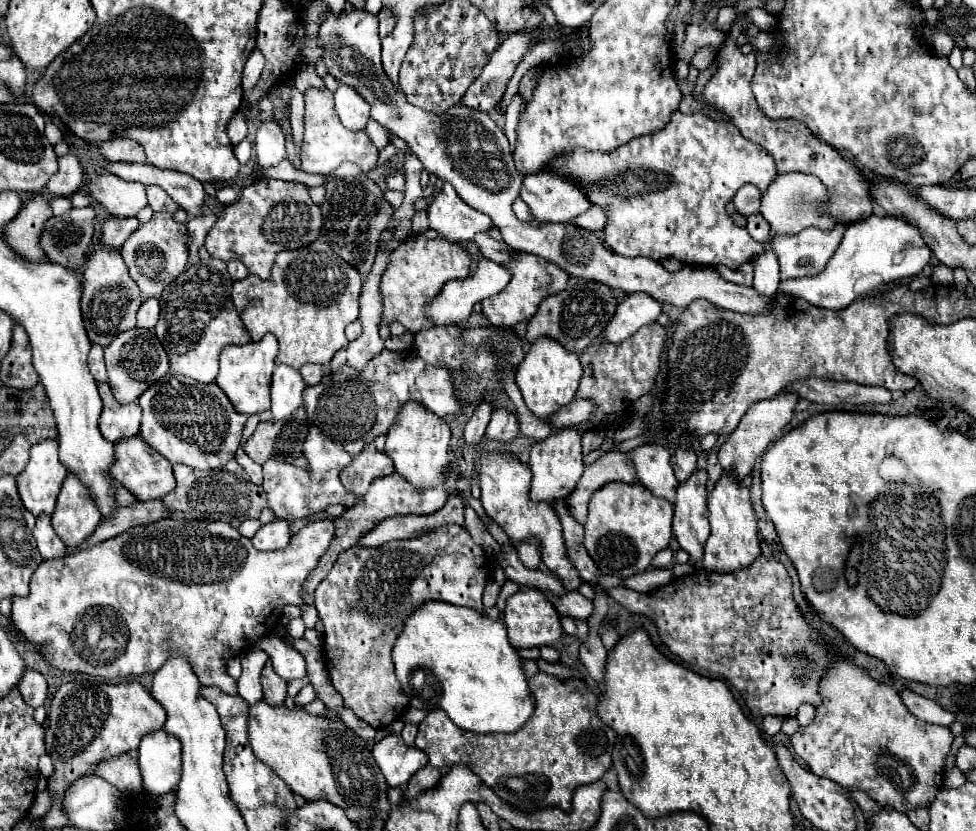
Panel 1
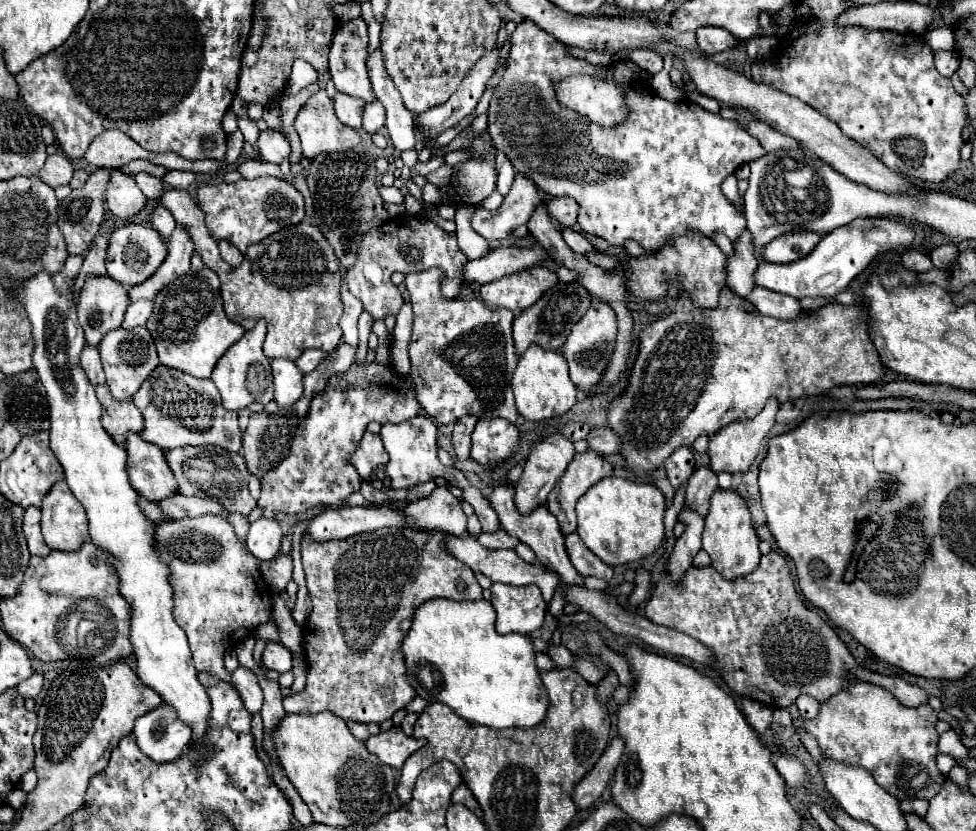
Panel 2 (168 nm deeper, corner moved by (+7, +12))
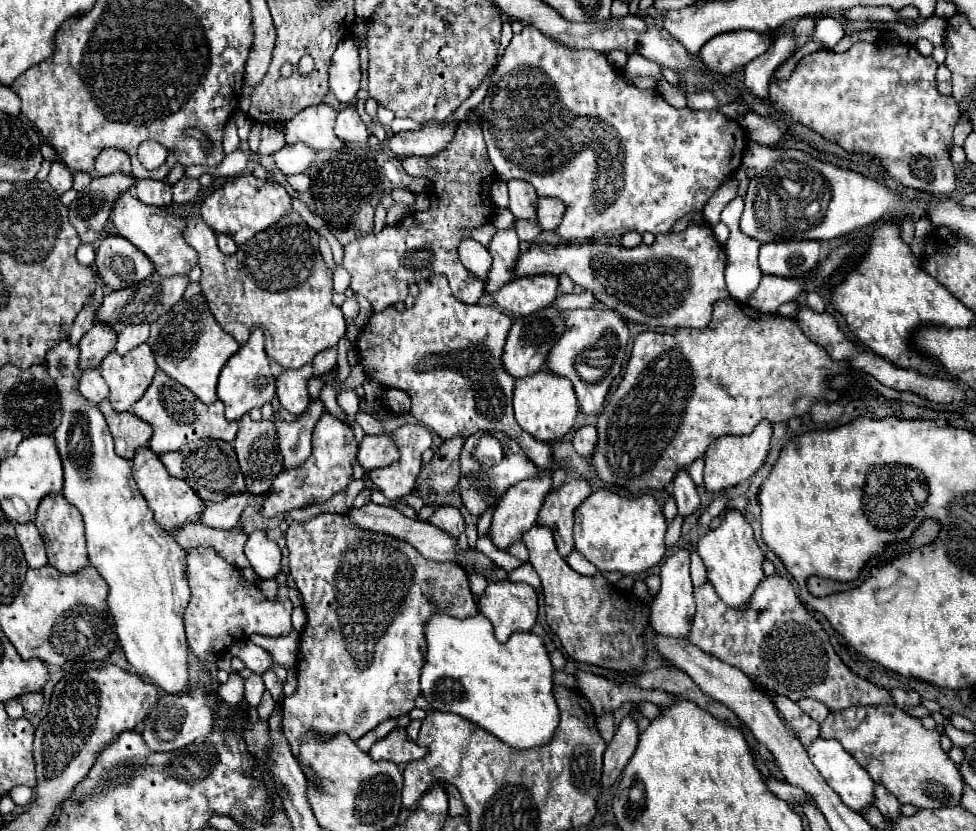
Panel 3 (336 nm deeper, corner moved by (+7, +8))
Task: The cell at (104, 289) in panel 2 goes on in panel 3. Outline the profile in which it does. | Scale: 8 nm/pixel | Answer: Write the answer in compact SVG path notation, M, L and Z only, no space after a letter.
M100 322L94 324L90 328L90 332L84 334L84 338L78 344L80 370L98 368L102 358L106 358L106 354L110 354L110 350L114 350L114 342L116 342L116 332L110 326L102 326Z

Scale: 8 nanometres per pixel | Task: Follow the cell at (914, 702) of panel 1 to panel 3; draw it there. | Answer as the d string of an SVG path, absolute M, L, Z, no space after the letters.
M778 574L764 578L746 610L726 606L712 584L696 588L694 598L696 616L688 640L700 650L746 672L746 676L766 694L784 694L792 702L810 696L824 702L832 712L858 704L894 704L888 690L874 686L870 680L856 676L844 666L828 642L828 634L802 606L786 578Z

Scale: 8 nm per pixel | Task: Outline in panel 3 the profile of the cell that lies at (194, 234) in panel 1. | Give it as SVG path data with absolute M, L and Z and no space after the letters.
M150 276L134 286L128 286L124 290L116 290L116 292L108 292L104 298L102 298L102 304L98 306L96 314L94 314L94 320L96 322L102 322L102 324L108 324L112 328L118 330L120 322L122 324L152 324L158 320L158 316L166 314L166 310L170 310L170 306L174 306L184 290L188 286L188 278L184 276L174 276L174 278L160 278L160 276Z

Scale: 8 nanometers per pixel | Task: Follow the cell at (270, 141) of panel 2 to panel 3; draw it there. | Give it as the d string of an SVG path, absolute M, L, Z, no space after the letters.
M298 142L298 144L292 144L292 146L284 146L282 150L274 152L272 156L274 156L280 172L284 172L284 174L304 174L314 164L316 150Z

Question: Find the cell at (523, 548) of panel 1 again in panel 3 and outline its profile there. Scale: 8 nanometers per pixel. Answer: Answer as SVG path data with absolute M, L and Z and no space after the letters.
M526 562L526 564L522 564L520 568L512 570L512 572L508 574L508 578L510 578L512 582L526 582L526 584L534 586L536 592L540 592L540 588L542 588L542 586L540 586L540 578L538 578L536 570L530 566L530 562Z

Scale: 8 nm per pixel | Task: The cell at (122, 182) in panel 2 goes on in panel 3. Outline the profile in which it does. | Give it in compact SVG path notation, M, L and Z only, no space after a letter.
M132 192L120 194L112 210L112 222L116 226L116 232L132 242L140 252L144 252L152 260L156 274L164 278L188 276L190 270L198 264L196 250L182 238L182 218L168 214L158 206L148 206L140 202Z

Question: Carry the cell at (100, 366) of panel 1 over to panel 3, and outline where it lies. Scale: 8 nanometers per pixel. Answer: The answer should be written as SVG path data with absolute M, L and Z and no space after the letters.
M98 368L84 370L84 372L82 372L78 390L80 390L80 394L82 394L88 402L92 402L92 404L100 404L102 400L108 398L108 386L106 386L104 378L100 376Z

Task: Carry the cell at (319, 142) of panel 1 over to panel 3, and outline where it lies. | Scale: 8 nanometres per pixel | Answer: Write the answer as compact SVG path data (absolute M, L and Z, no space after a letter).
M328 104L310 106L298 112L284 126L286 144L304 142L314 150L340 150L344 144L334 134L336 114L338 112Z

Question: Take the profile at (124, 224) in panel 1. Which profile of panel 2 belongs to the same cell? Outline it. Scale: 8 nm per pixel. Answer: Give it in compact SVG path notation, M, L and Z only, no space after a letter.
M108 236L96 238L94 244L90 246L90 252L86 254L84 266L82 266L82 270L80 270L80 274L78 274L78 280L76 280L76 290L74 290L76 300L78 300L80 290L82 290L84 280L86 280L90 274L94 274L94 276L106 274L106 266L104 266L104 262L106 262L106 248L108 248Z

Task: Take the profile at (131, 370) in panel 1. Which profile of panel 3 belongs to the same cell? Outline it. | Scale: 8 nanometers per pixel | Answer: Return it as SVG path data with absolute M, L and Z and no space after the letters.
M148 344L130 350L126 356L110 352L100 364L100 374L110 386L112 408L116 412L128 412L148 390L154 372L154 352Z

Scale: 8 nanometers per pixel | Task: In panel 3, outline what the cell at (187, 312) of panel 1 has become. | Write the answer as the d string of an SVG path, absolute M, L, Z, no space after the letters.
M202 294L178 302L176 306L170 308L166 316L150 324L148 344L156 354L158 368L164 370L172 380L186 386L204 404L212 404L218 400L216 396L218 374L228 362L228 358L236 354L240 348L240 344L234 342L234 338L218 326Z

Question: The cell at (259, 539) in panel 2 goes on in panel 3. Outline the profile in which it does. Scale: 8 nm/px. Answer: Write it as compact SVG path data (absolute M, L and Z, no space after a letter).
M256 530L248 536L246 542L246 558L252 566L252 570L262 578L262 580L270 580L276 578L280 572L280 560L282 560L282 552L278 548L276 542L272 542L264 532Z

